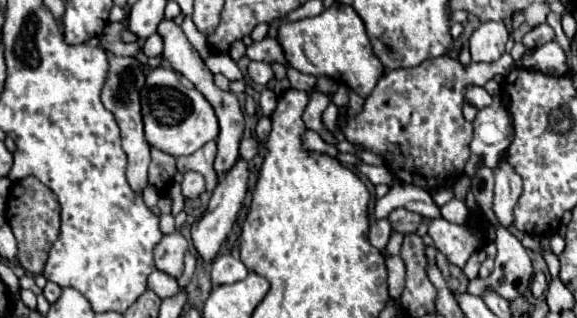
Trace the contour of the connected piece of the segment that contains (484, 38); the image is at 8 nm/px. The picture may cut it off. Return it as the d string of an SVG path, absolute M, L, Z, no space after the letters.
M481 22L471 38L469 38L469 50L473 62L493 62L501 58L507 44L507 28L503 22Z

